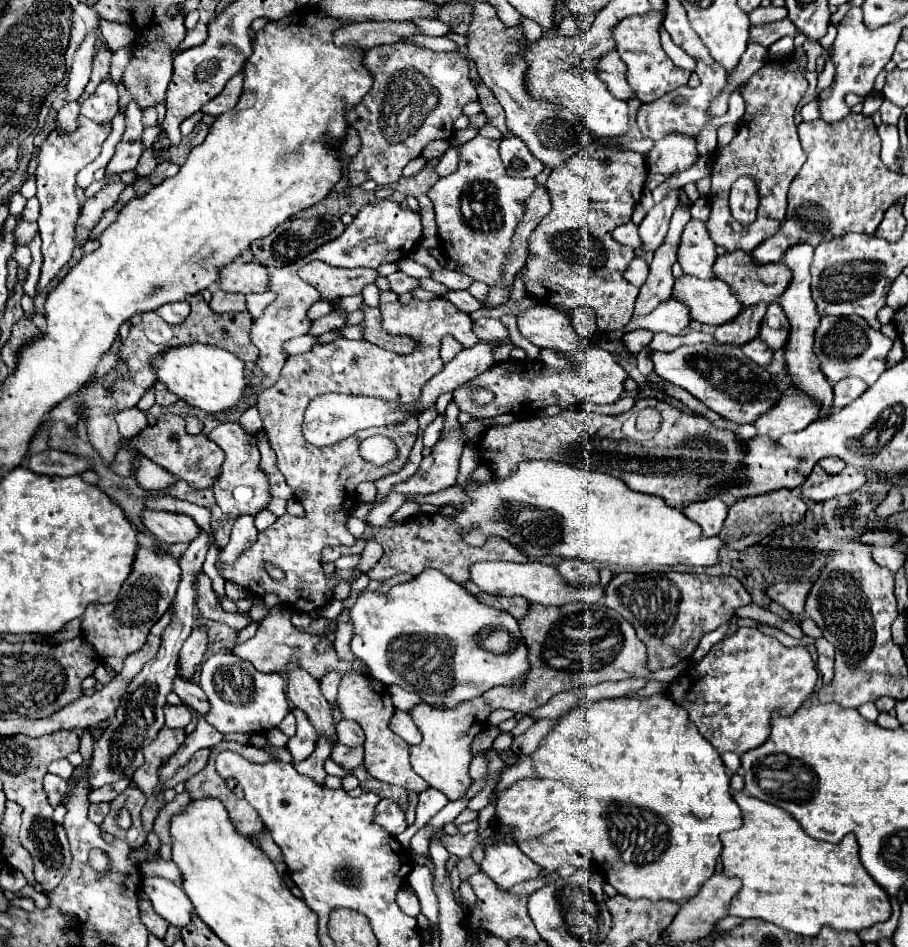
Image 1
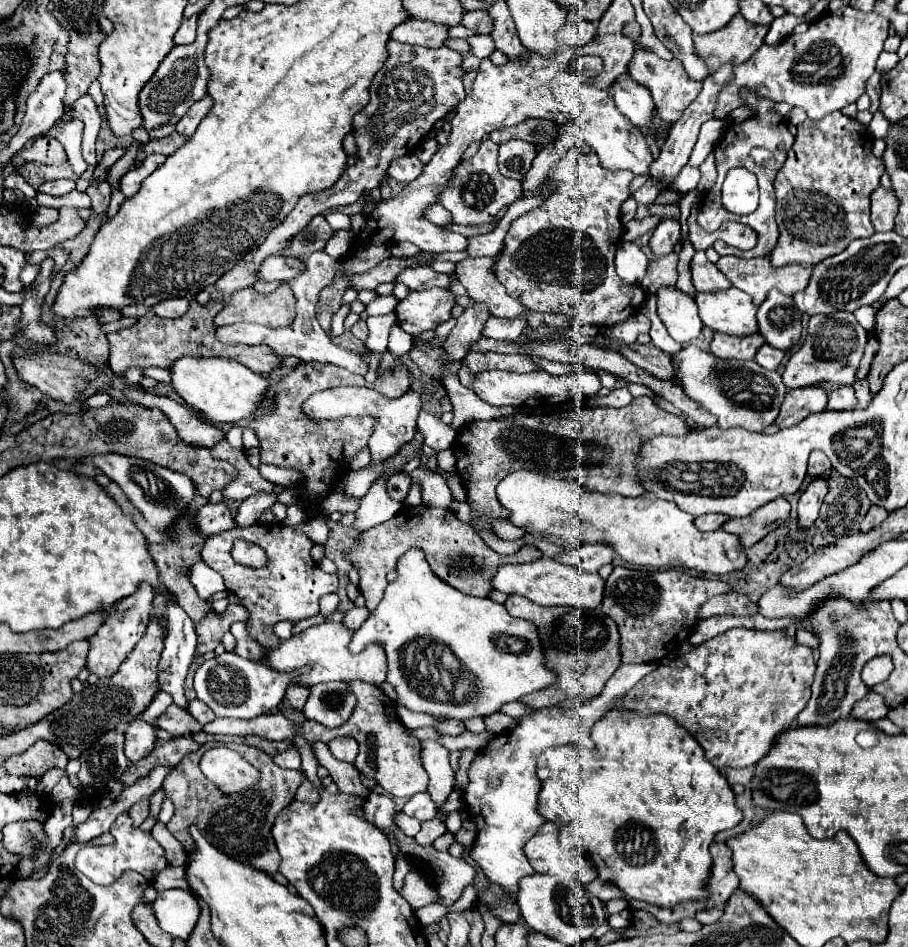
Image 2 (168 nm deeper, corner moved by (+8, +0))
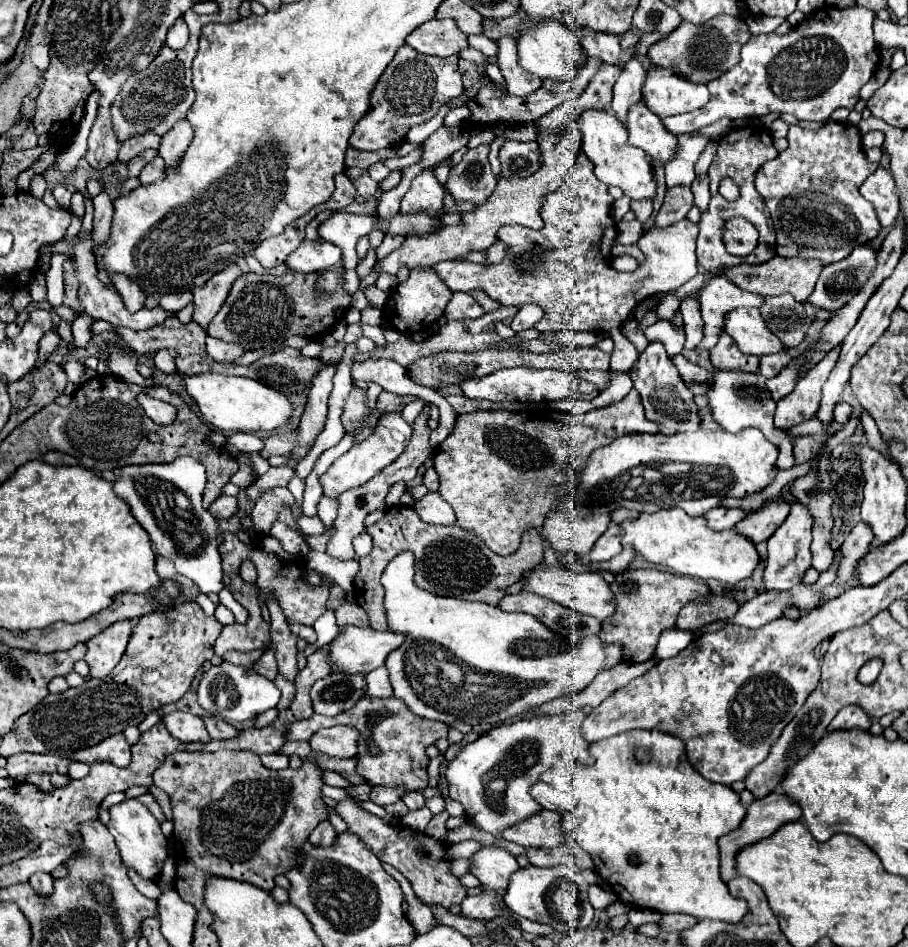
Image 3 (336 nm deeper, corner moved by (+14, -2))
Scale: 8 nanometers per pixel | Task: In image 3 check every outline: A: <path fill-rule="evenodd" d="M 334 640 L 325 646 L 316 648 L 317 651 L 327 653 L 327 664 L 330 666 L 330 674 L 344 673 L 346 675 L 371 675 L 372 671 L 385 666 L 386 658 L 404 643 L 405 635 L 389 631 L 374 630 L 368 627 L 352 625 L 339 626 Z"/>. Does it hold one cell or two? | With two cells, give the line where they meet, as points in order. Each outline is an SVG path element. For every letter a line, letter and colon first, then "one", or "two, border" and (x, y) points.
A: one

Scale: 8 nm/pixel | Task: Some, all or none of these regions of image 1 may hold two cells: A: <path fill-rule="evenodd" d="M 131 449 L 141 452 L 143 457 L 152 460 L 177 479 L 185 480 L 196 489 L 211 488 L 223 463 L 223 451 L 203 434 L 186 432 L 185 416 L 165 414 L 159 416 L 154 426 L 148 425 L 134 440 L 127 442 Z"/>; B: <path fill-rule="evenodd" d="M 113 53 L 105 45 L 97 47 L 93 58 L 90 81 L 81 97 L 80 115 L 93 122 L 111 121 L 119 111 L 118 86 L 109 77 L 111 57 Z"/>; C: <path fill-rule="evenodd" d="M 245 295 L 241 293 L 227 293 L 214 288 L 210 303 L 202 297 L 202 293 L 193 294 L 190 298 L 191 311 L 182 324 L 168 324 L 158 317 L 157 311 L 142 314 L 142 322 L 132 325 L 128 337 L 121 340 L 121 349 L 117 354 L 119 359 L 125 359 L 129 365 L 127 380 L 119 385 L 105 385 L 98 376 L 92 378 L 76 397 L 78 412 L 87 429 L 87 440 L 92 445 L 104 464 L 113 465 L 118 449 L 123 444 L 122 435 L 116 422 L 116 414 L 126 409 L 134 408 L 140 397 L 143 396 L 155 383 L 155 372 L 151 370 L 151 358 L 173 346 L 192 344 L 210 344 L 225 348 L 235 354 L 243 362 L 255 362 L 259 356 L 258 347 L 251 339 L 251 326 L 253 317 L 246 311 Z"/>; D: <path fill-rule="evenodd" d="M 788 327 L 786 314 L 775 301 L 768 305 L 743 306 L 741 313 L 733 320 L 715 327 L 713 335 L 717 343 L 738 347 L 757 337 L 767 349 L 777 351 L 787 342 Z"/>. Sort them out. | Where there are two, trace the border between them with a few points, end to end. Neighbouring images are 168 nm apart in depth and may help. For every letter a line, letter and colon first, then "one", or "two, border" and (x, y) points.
A: one
B: two, border (107, 75), (95, 89), (82, 100)
C: two, border (209, 303), (209, 307), (216, 312), (245, 310)
D: two, border (767, 305), (758, 326), (757, 336)

